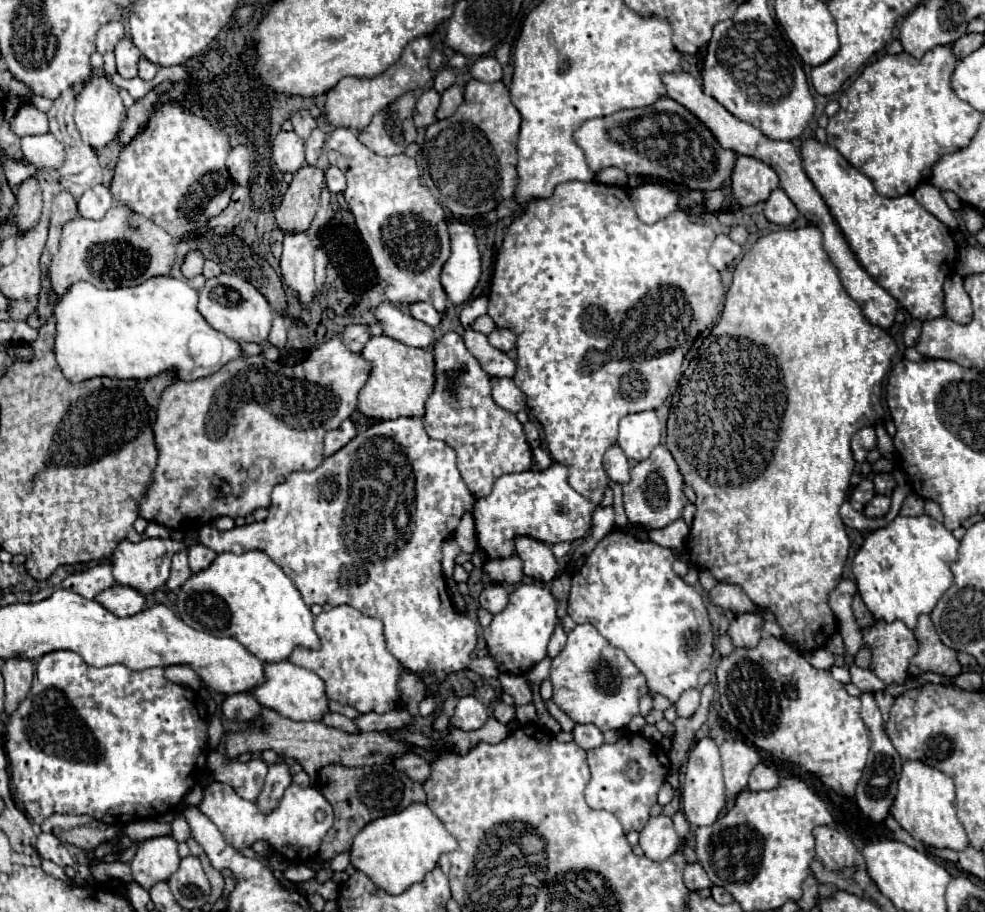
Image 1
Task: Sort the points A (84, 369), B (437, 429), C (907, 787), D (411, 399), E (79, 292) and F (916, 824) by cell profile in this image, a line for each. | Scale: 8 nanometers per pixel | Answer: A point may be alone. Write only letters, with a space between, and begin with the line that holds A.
A E
B
C F
D

